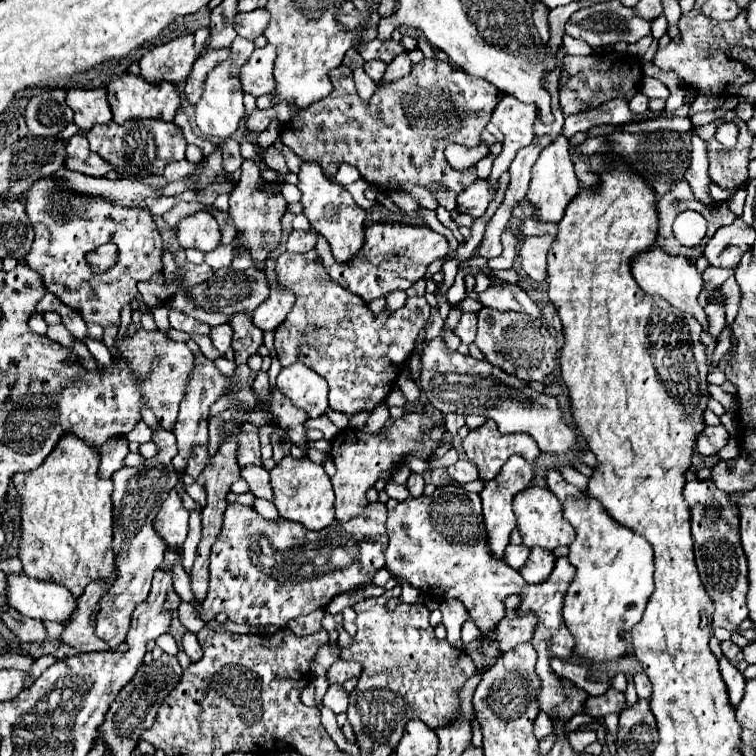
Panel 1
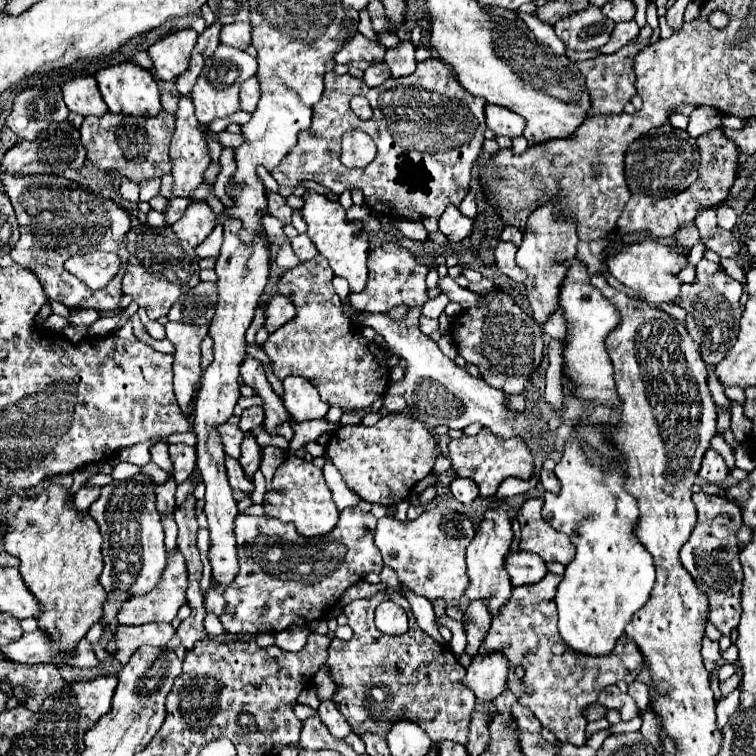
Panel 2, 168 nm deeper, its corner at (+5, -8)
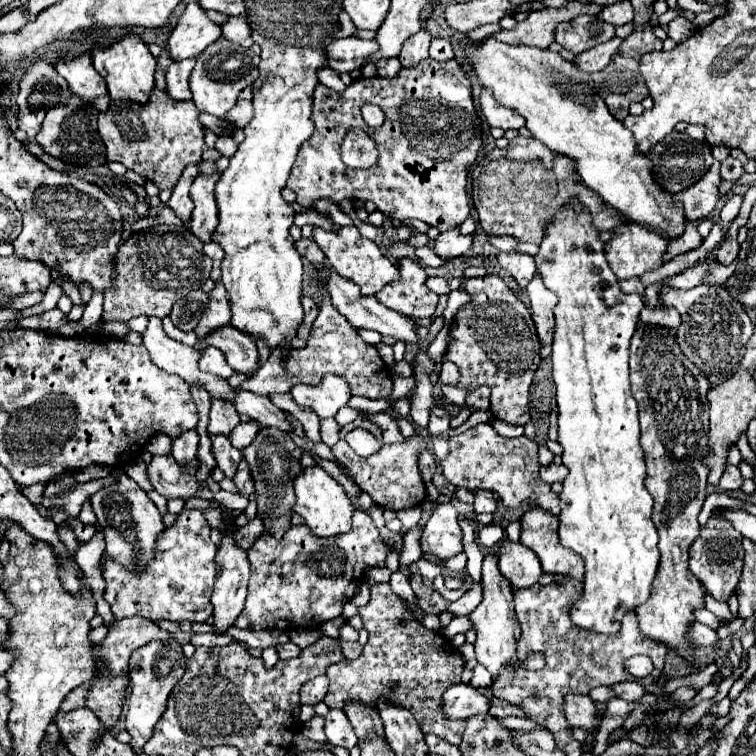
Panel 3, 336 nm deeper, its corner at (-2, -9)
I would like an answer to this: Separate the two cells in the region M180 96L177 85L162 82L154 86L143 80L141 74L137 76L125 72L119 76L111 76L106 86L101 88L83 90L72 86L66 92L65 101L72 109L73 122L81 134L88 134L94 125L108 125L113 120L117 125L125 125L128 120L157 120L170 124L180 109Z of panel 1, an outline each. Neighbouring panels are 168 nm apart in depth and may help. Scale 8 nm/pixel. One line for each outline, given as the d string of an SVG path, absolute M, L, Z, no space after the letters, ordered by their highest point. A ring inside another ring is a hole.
M125 72L119 76L111 76L104 88L107 92L113 120L117 125L125 125L128 120L157 120L170 124L174 121L181 106L182 97L180 97L177 85L162 82L154 86L143 80L141 74L137 76Z
M72 86L71 90L66 92L65 101L72 109L73 122L78 126L81 134L88 134L94 125L108 125L113 121L104 87L83 90Z

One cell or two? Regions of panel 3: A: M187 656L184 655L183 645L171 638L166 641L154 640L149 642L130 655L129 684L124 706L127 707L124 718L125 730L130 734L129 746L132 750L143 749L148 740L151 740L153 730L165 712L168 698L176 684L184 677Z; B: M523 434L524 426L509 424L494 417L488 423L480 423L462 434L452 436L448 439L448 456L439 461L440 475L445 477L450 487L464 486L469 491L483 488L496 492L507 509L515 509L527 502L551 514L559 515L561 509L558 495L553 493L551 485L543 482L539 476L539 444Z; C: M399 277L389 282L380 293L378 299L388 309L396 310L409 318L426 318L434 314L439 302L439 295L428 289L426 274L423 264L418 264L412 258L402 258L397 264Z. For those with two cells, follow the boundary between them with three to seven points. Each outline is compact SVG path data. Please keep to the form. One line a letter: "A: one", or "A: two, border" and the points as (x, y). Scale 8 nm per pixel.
A: one
B: two, border (489, 422), (505, 437), (523, 435)
C: one

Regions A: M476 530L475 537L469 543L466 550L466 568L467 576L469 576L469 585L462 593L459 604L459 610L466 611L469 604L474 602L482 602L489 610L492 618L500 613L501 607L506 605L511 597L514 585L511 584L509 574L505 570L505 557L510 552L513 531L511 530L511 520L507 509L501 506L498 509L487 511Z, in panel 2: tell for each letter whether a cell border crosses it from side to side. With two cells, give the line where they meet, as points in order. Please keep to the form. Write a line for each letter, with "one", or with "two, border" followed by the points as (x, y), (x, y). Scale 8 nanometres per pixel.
A: one

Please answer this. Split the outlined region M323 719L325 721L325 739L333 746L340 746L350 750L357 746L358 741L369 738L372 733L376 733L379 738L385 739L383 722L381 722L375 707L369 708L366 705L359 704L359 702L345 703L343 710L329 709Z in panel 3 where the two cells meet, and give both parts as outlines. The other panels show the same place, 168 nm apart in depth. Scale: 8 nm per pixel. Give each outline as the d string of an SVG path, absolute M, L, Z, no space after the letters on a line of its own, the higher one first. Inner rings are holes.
M359 702L345 703L343 712L356 731L360 740L369 738L369 735L376 733L379 738L385 739L384 726L379 713L375 707L369 708Z
M329 709L323 719L325 721L325 739L330 745L340 746L348 750L357 746L360 739L343 710Z

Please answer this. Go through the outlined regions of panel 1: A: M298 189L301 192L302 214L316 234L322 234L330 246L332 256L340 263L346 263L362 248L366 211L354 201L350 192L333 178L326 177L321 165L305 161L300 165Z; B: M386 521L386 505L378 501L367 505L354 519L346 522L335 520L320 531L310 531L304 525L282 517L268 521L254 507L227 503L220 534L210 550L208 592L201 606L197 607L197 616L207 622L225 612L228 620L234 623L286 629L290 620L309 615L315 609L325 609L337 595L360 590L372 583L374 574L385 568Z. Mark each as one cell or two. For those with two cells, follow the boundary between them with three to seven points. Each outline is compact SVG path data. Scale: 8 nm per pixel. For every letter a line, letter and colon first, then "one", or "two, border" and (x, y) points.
A: one
B: one

